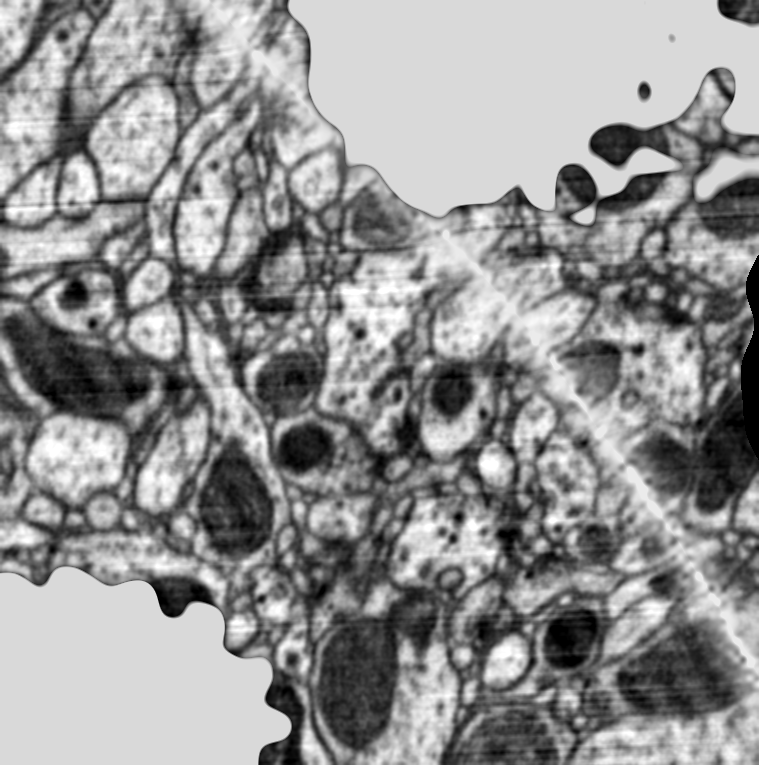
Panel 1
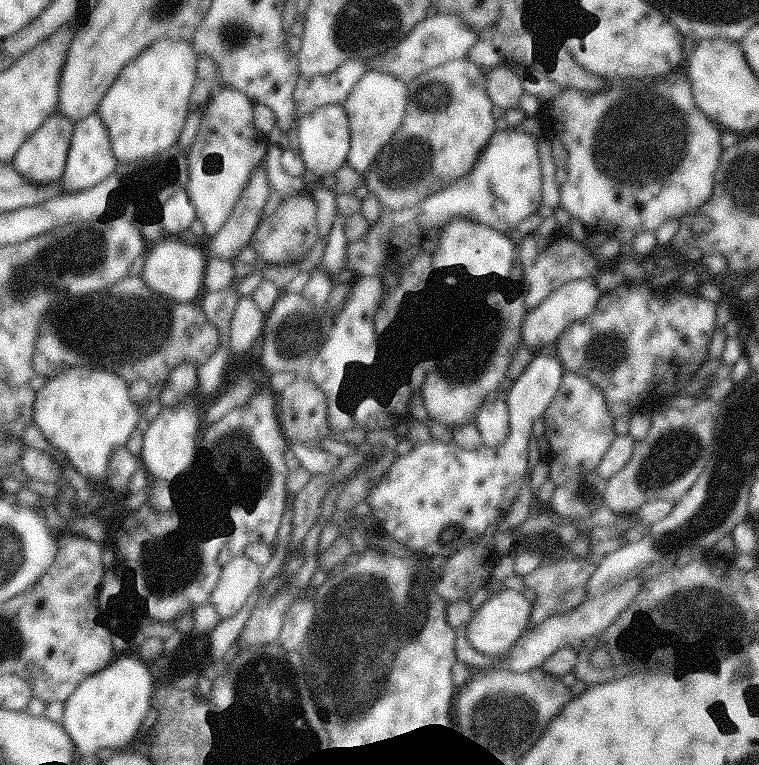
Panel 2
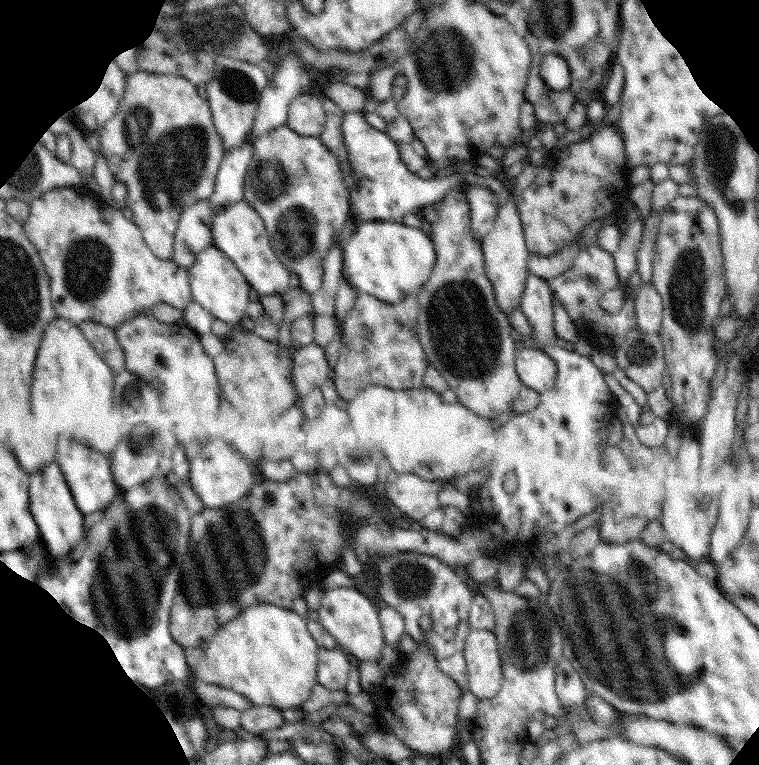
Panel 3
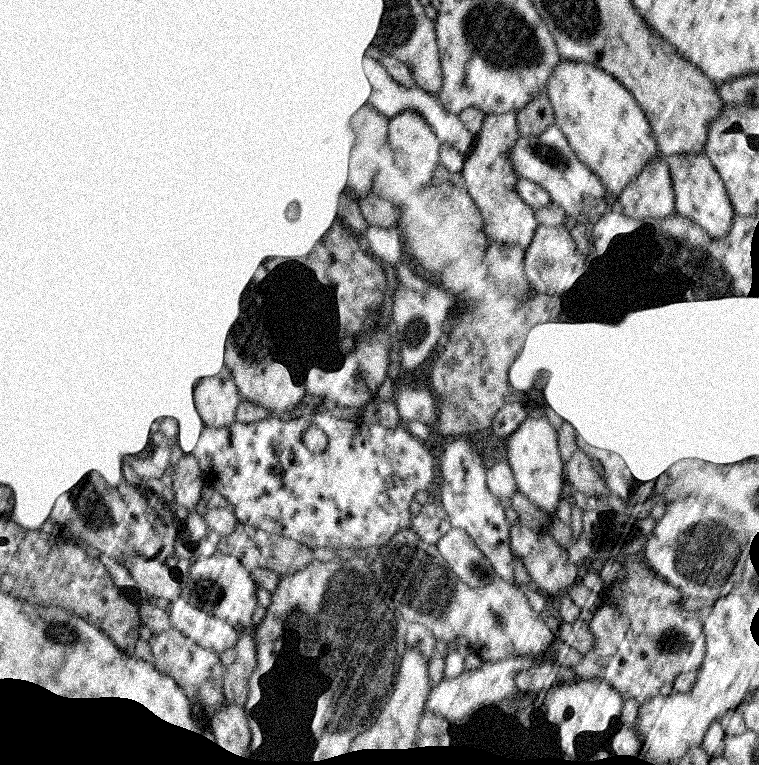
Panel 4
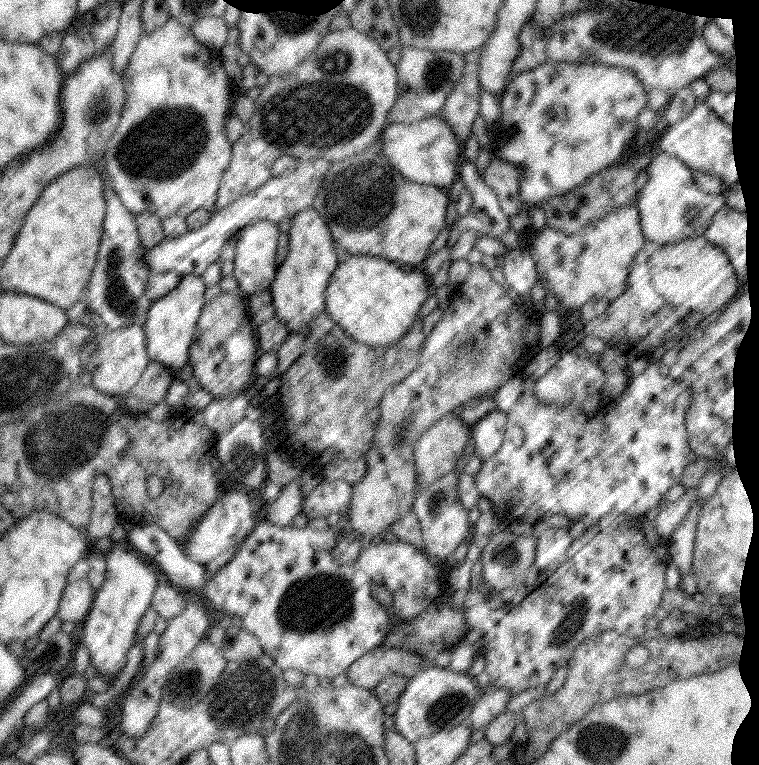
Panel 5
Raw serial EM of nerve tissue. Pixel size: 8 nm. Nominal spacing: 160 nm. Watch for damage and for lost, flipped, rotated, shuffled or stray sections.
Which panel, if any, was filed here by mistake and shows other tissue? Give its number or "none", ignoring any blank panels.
none

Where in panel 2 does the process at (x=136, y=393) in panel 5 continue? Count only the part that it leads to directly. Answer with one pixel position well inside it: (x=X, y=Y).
(x=236, y=235)

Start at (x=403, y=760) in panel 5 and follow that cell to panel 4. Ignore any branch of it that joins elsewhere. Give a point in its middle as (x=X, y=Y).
(x=234, y=683)

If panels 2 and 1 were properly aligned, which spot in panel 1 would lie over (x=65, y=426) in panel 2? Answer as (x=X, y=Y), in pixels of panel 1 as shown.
(x=60, y=483)

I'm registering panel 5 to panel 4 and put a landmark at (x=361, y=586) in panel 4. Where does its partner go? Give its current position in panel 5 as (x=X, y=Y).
(x=296, y=702)

